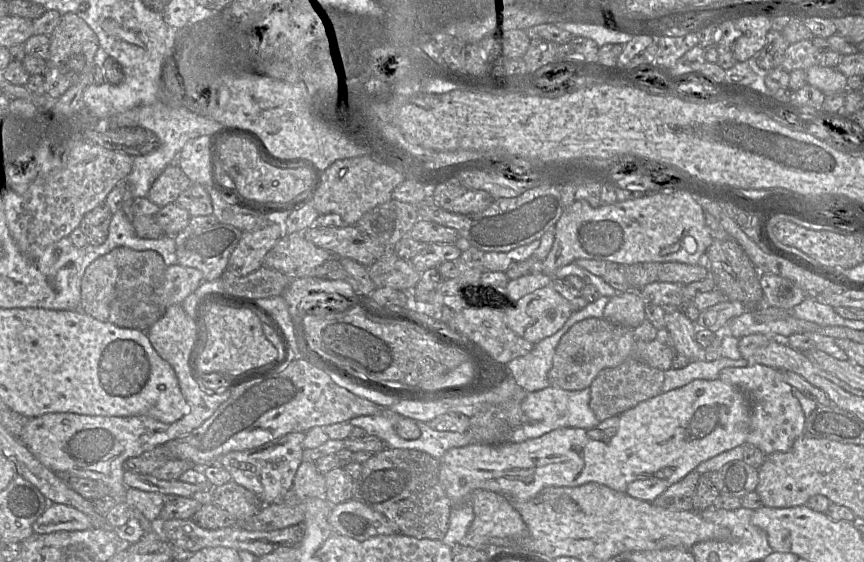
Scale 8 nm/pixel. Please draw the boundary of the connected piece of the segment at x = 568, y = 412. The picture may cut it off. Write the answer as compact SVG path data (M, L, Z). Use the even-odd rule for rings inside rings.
M548 386L535 392L527 392L521 402L521 408L526 416L526 422L514 430L507 439L507 442L520 443L528 439L540 437L543 434L558 428L594 428L600 421L589 407L589 401L589 388L568 391Z

